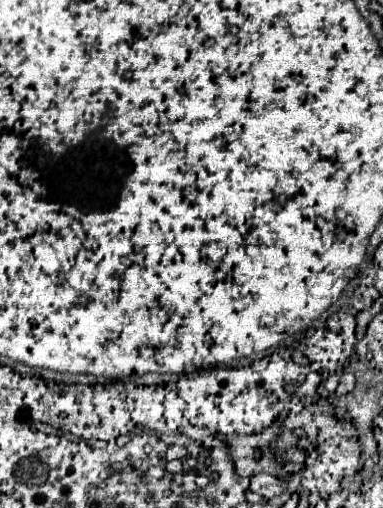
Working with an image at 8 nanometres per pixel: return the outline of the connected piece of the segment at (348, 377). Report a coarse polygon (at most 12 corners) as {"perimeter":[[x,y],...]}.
{"perimeter":[[343,373],[335,395],[353,393],[357,382],[355,373]]}

